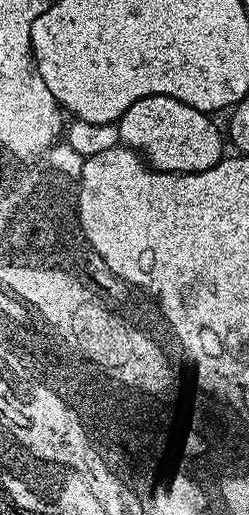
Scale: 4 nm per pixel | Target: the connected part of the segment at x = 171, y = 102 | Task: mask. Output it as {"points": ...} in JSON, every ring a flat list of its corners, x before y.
{"points":[[161,95,142,97,142,101,134,101,134,105,130,105,130,109,126,109,126,113,122,113,122,117,118,121,119,142,129,151,135,151,153,171,172,171,174,174,205,171,220,162,225,154,224,143,226,147,225,136,222,134,221,128,220,131,216,128,216,123,212,119,215,118,211,114,194,109,174,97,162,97]]}

